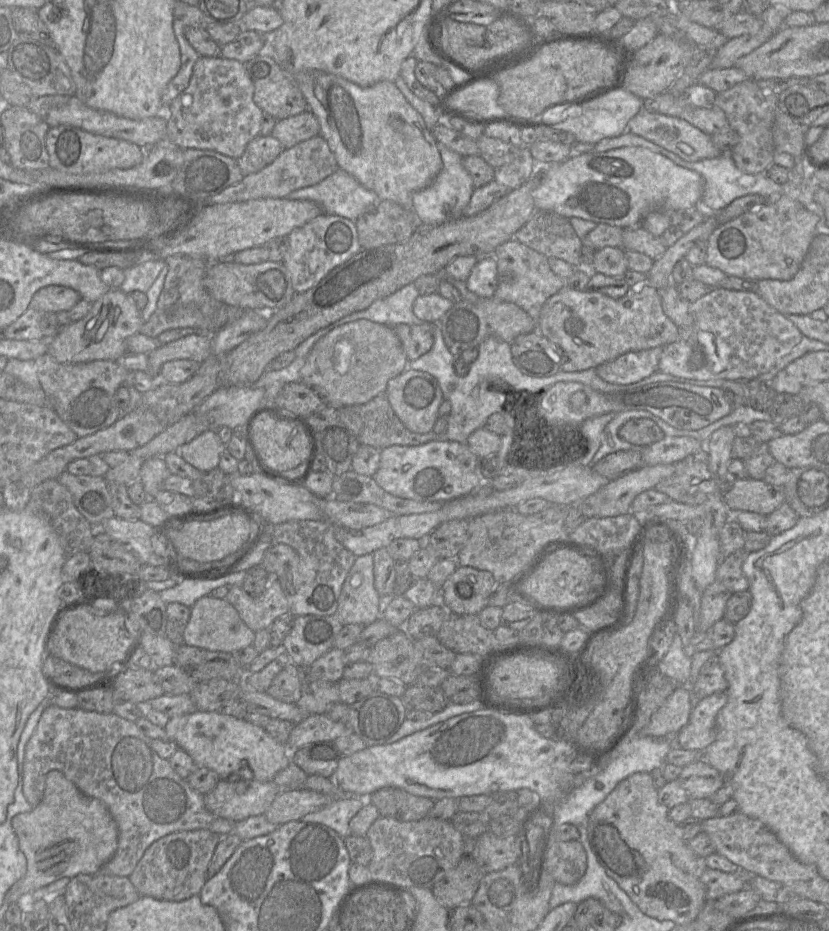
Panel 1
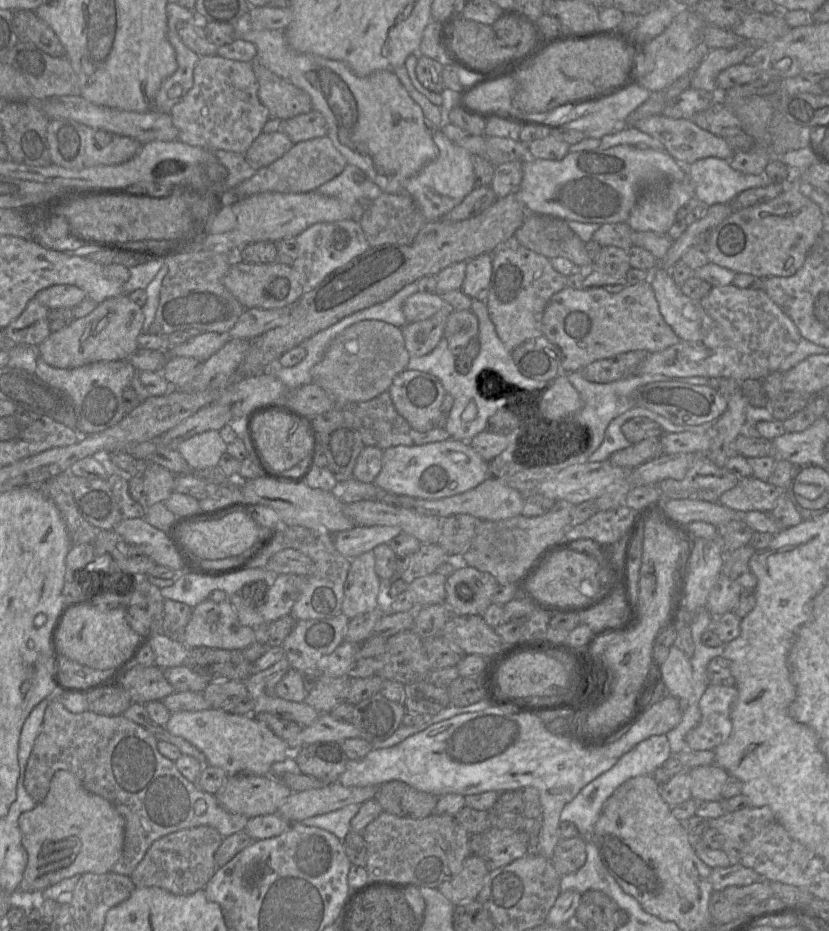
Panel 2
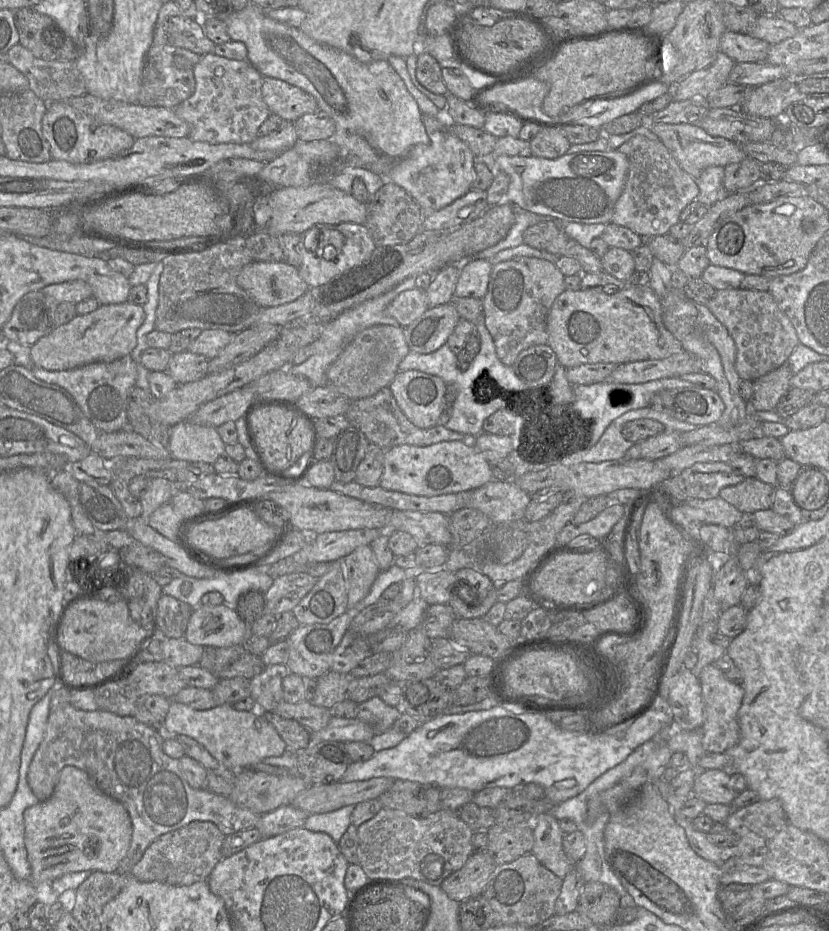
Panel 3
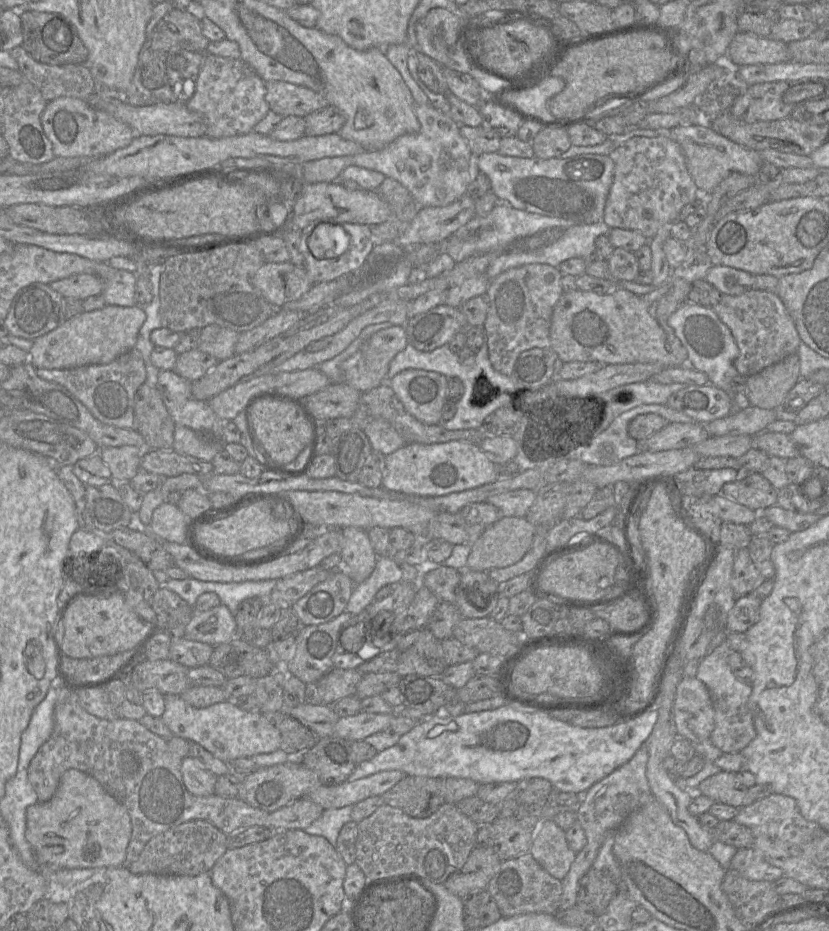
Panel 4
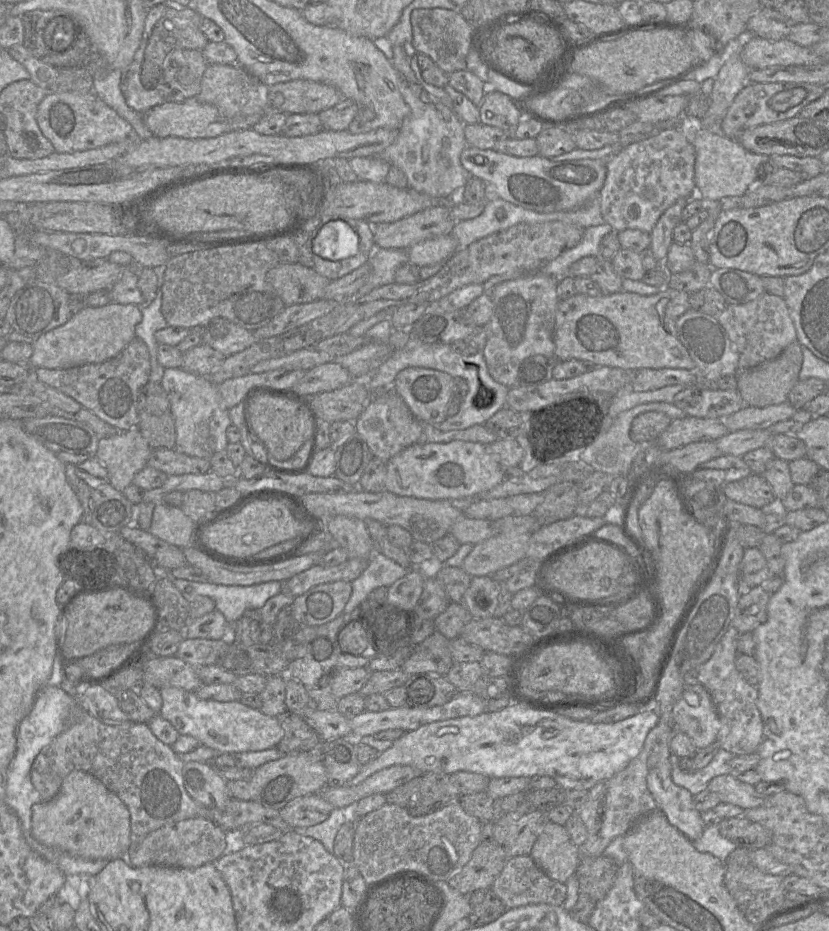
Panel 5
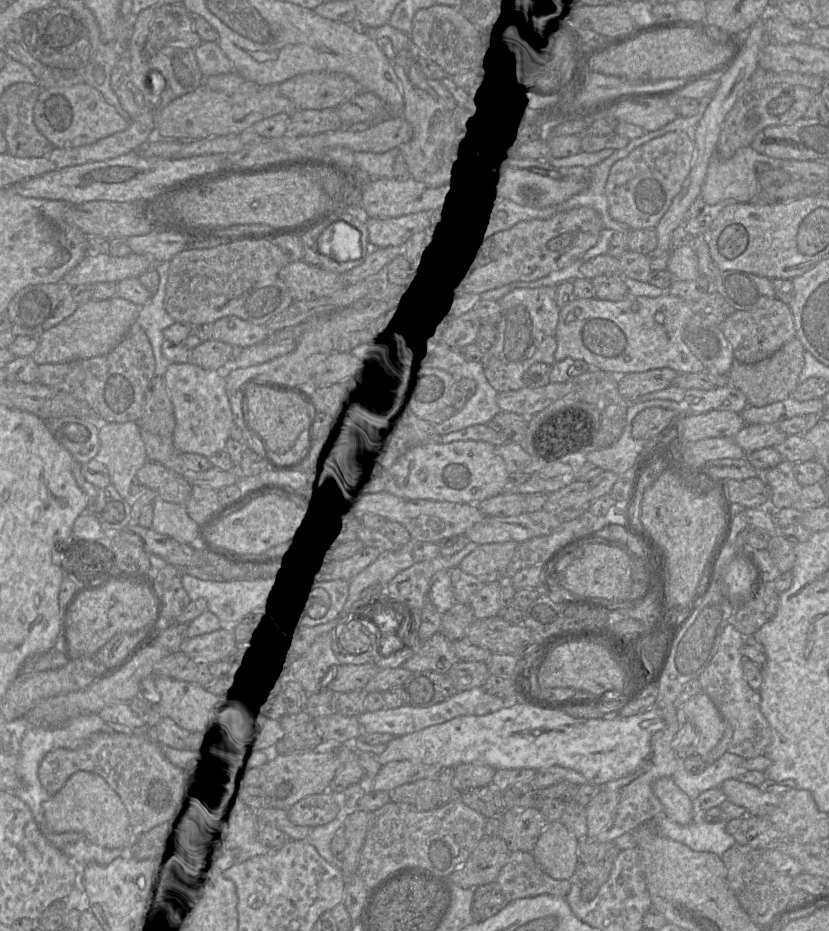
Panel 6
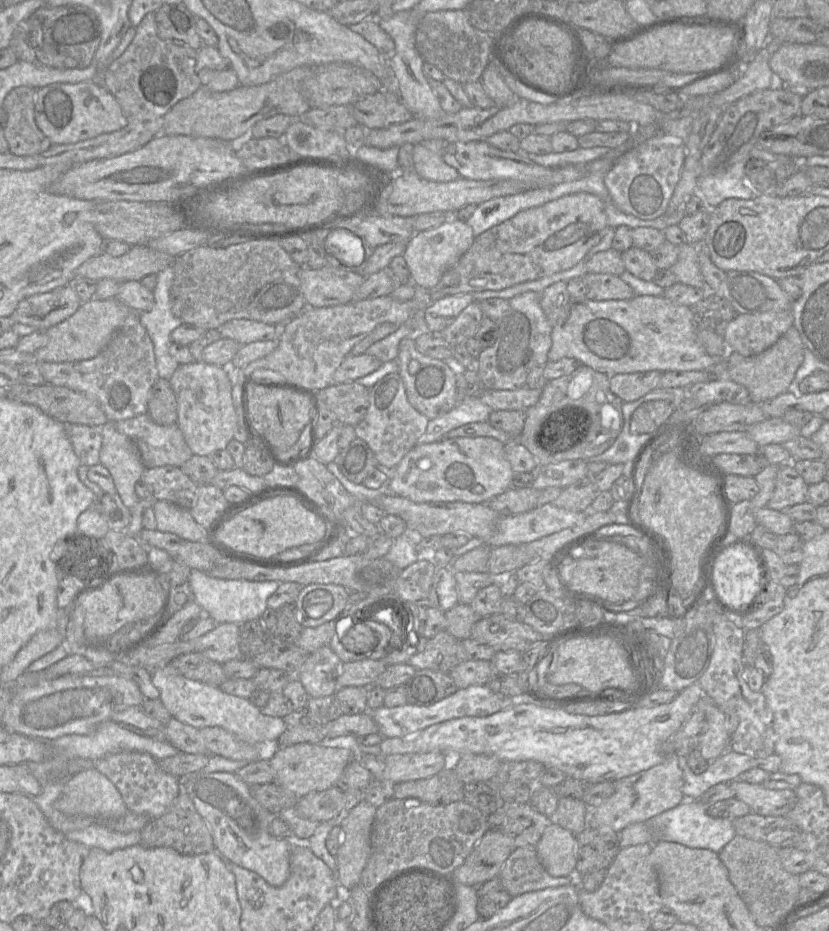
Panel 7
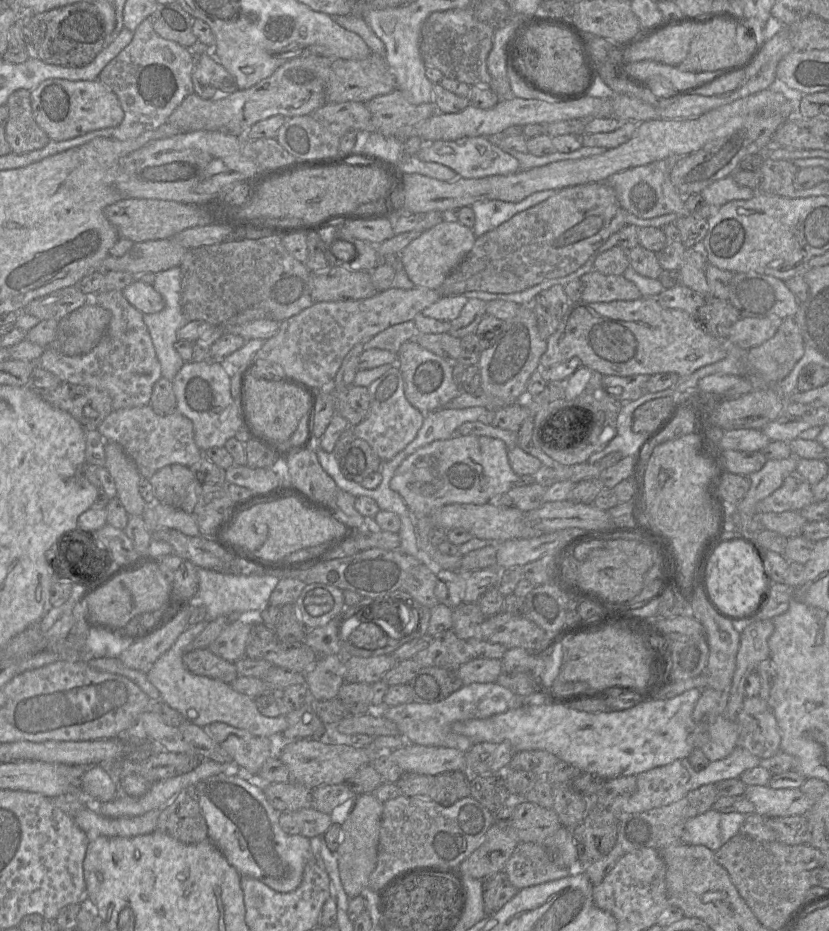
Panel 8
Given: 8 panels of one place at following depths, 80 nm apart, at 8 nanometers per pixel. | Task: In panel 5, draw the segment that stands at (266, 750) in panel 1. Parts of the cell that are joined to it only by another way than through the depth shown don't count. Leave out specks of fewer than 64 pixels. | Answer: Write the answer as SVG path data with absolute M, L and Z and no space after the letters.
M178 687L159 689L163 703L159 715L170 722L180 735L196 738L200 745L220 754L240 754L277 747L283 737L283 729L277 717L270 717L252 709L240 701L218 702L202 700L194 691Z

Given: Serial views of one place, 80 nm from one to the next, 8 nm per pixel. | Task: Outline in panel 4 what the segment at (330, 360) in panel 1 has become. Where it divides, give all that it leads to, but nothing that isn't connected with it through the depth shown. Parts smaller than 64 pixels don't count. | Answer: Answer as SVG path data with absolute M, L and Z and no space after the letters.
M391 326L374 333L342 364L345 383L365 393L386 382L391 360L408 344L405 326Z

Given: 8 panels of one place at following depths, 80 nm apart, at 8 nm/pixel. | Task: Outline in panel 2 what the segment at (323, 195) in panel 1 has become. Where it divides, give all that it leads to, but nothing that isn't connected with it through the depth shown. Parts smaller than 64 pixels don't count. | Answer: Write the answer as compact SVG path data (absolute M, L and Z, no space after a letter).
M347 164L339 175L315 191L325 196L338 198L350 205L357 204L358 200L364 197L373 201L382 193L360 168L350 164Z

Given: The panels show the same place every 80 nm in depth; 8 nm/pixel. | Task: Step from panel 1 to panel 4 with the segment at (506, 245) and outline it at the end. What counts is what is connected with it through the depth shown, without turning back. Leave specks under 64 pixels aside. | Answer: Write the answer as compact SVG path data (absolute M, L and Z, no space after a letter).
M525 264L510 268L489 283L488 312L483 325L489 360L501 374L512 376L515 363L524 351L550 348L550 327L554 307L563 290L562 273L548 264Z

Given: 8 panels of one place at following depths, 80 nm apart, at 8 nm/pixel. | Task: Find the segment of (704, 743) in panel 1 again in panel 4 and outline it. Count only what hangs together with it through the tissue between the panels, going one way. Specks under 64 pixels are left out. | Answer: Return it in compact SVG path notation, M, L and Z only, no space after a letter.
M724 641L701 659L696 677L706 685L714 707L715 727L710 735L710 741L724 753L738 753L756 737L756 729L748 706L752 685L743 683L733 674L727 662L729 654L730 648L727 642Z

